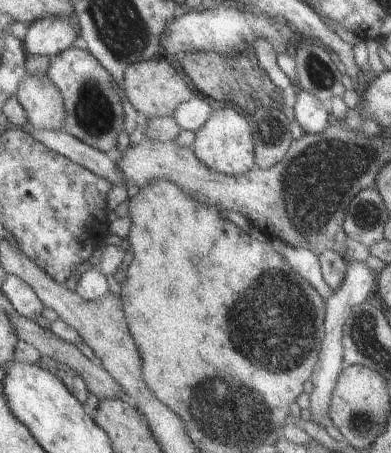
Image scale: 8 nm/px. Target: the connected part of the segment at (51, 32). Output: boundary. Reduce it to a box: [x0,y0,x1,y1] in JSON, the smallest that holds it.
[22,16,80,57]

